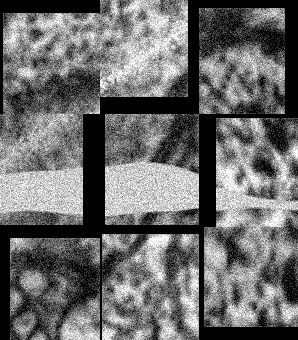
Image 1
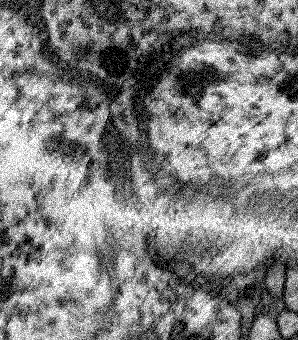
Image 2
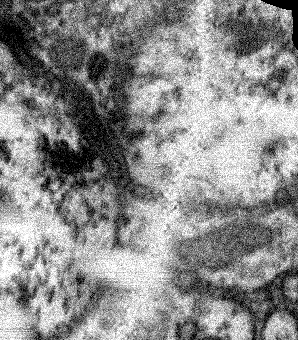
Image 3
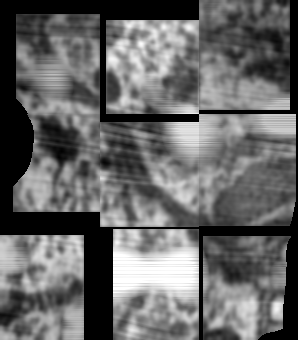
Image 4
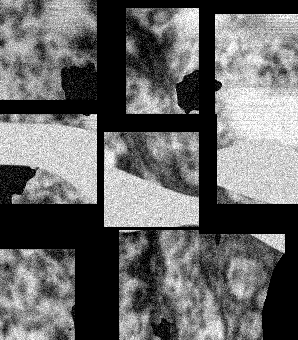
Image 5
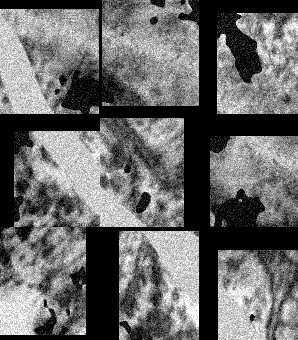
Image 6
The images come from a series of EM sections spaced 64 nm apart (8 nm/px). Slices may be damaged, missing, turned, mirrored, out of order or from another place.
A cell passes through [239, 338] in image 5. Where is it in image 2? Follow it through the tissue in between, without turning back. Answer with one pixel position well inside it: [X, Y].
[264, 336]

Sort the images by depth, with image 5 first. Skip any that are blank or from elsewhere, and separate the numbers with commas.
5, 6, 1, 4, 2, 3

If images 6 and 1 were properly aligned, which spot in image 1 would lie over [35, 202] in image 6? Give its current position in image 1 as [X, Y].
[286, 137]

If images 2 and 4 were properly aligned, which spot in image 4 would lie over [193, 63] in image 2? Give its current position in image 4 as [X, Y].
[194, 67]

